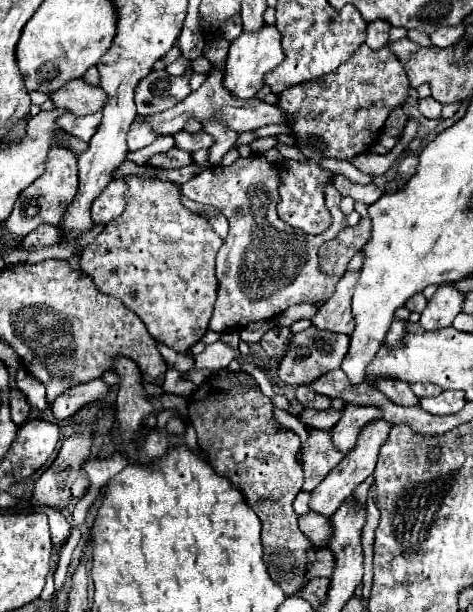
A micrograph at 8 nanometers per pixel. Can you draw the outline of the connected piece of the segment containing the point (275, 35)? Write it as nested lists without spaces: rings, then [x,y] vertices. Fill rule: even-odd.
[[[264,26],[258,34],[242,32],[230,44],[230,52],[226,58],[226,74],[224,74],[224,88],[236,98],[254,98],[256,92],[264,86],[264,76],[274,70],[284,60],[284,50],[280,42],[280,32],[276,26]]]

